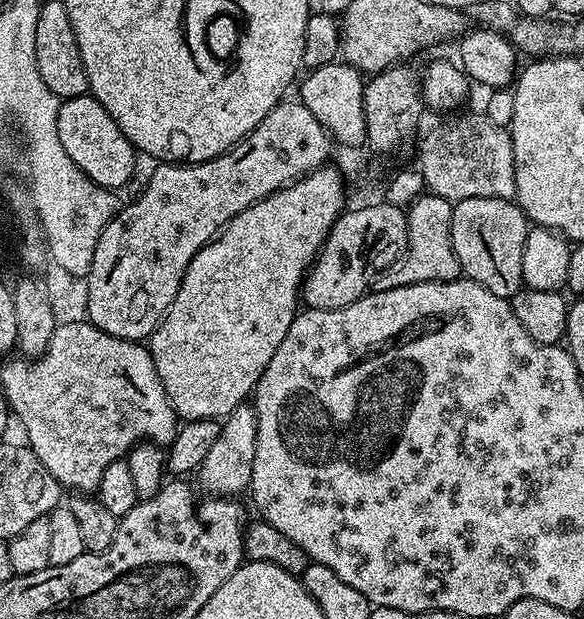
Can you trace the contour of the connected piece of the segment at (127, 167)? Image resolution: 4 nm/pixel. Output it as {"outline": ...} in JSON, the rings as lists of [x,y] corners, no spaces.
{"outline":[[[93,95],[63,99],[58,107],[56,128],[64,152],[94,183],[120,190],[131,178],[138,157],[135,148]]]}

